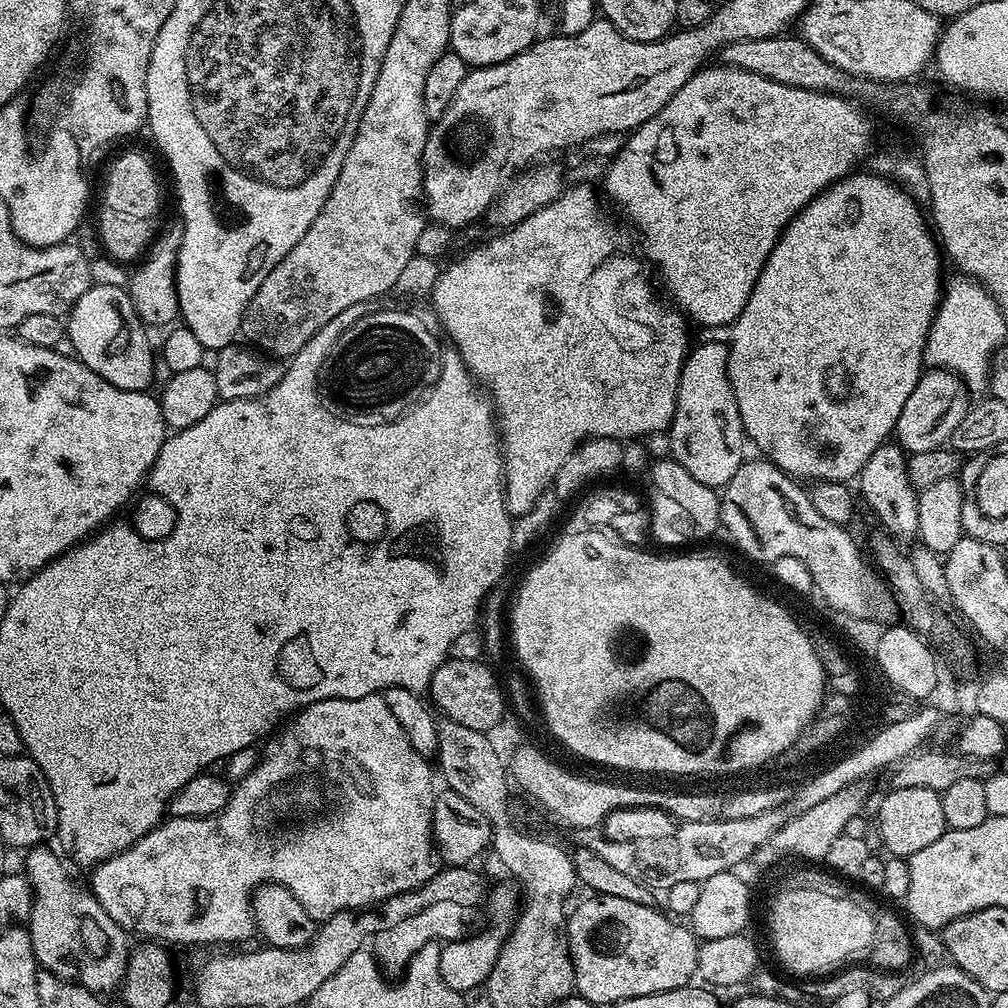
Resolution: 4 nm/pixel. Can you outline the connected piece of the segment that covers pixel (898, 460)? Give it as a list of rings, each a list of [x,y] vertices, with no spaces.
[[[885,442],[866,458],[864,468],[858,477],[858,496],[864,499],[866,507],[872,511],[872,516],[881,524],[883,531],[892,538],[901,541],[913,539],[918,530],[918,492],[912,487],[908,478],[908,456],[903,448],[892,442]]]

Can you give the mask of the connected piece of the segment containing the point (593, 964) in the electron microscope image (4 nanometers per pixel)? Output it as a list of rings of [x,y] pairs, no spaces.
[[[592,894],[589,897],[589,900],[582,901],[573,912],[571,909],[570,915],[567,917],[569,954],[572,956],[573,978],[575,980],[575,991],[578,995],[586,998],[594,1006],[600,1006],[600,1004],[619,1006],[623,1000],[638,998],[639,996],[662,994],[666,990],[686,988],[693,983],[696,976],[696,963],[698,962],[698,941],[691,927],[684,925],[683,928],[680,925],[683,923],[677,922],[671,915],[665,914],[663,911],[660,913],[656,906],[652,904],[639,904],[638,902],[630,902],[626,898],[614,898],[613,896],[602,896],[599,894]]]

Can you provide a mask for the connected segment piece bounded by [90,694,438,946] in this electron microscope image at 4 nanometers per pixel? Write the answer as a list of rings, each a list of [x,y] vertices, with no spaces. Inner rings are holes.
[[[383,695],[314,702],[309,708],[301,708],[299,713],[293,715],[279,730],[273,731],[267,737],[263,748],[259,753],[256,768],[235,785],[224,811],[206,818],[165,819],[150,834],[146,834],[117,856],[111,856],[91,869],[92,895],[96,897],[102,910],[106,910],[106,914],[110,914],[110,918],[114,918],[114,922],[118,922],[118,926],[125,932],[129,934],[137,932],[138,935],[144,936],[140,938],[145,941],[159,942],[164,946],[173,946],[172,944],[220,946],[223,945],[220,944],[223,940],[228,944],[248,940],[254,936],[256,926],[252,917],[252,893],[262,884],[285,884],[294,894],[294,898],[302,902],[302,906],[311,914],[313,920],[323,922],[339,912],[368,910],[383,904],[400,892],[408,892],[408,884],[412,884],[412,860],[416,860],[416,856],[432,856],[438,851],[432,830],[432,815],[438,791],[438,785],[432,781],[433,765],[429,757],[418,754],[418,750],[410,746],[406,730],[402,730],[402,726],[398,726],[398,718],[390,714],[390,706],[386,706]],[[420,784],[424,784],[424,804],[420,804]]]

